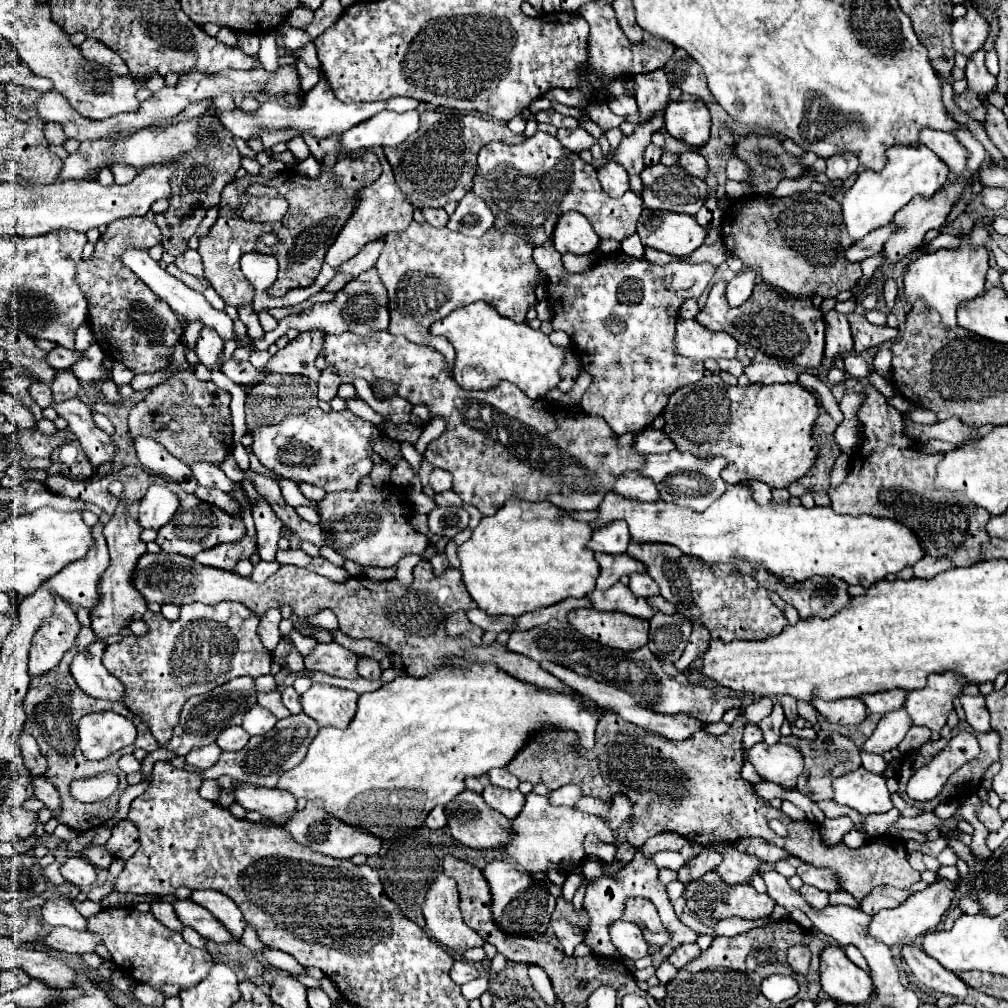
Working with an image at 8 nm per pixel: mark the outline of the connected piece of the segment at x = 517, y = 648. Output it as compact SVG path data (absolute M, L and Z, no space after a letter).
M554 620L548 624L536 626L532 630L526 630L526 632L512 632L506 648L510 652L524 654L536 662L550 660L550 662L562 664L578 674L594 676L594 680L598 680L598 682L606 682L610 686L626 690L638 704L644 704L648 710L660 712L660 714L688 714L688 716L700 718L704 724L710 724L710 722L722 720L722 714L726 710L730 710L734 706L736 708L742 706L740 698L720 696L704 686L690 684L686 674L680 674L674 668L674 664L660 662L650 652L648 646L634 650L634 652L622 652L622 650L614 650L614 648L600 646L594 642L594 648L592 648L592 640L588 640L586 636L576 632L568 622Z

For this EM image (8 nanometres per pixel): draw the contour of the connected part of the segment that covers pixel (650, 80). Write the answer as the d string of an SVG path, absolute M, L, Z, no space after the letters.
M660 68L656 72L634 76L636 88L634 98L638 102L638 114L642 122L662 114L666 104L670 102L670 84L666 80L666 72Z

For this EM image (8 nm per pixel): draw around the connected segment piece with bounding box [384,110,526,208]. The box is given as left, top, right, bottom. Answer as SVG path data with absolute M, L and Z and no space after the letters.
M428 110L420 116L418 132L414 132L396 148L384 148L384 154L394 168L400 190L416 208L442 208L446 202L460 200L464 194L470 192L472 178L476 174L478 150L492 140L522 144L526 136L510 132L510 128L498 120L486 120L472 114L466 114L462 120L460 116L450 118L444 112Z

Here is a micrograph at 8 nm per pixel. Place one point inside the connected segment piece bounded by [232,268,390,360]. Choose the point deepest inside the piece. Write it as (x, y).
(361, 307)

